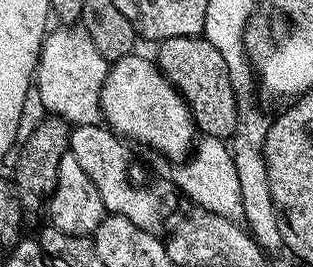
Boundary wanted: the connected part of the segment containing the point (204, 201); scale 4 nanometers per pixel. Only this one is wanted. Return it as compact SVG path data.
M202 134L194 151L171 167L172 181L191 199L190 202L225 218L236 221L244 218L241 183L237 176L234 154L226 140Z

